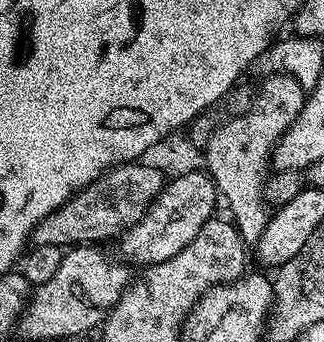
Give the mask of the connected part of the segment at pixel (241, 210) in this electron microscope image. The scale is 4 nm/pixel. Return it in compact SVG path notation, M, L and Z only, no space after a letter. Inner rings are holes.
M284 73L276 74L262 81L261 92L254 99L252 96L247 109L229 117L233 119L222 127L221 124L214 126L213 134L203 144L204 170L213 178L224 206L225 203L229 206L233 226L249 245L256 244L271 214L265 202L265 180L271 167L273 146L281 140L295 117L299 117L307 98L299 81Z

